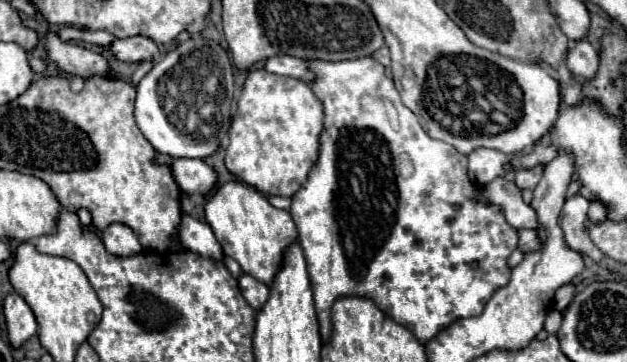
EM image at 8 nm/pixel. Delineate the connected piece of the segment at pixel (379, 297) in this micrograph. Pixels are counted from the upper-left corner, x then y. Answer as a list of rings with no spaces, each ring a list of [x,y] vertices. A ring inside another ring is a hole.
[[[366,56],[366,58],[356,58],[356,60],[344,60],[344,62],[312,60],[310,68],[316,72],[316,80],[310,86],[312,86],[314,94],[318,96],[318,100],[324,104],[324,114],[326,114],[324,116],[324,132],[320,136],[320,158],[318,158],[316,166],[312,168],[312,172],[308,174],[306,184],[294,194],[290,214],[292,214],[292,220],[298,228],[298,240],[304,250],[304,256],[306,256],[322,338],[328,340],[328,336],[330,336],[330,328],[332,328],[330,308],[332,308],[332,302],[340,296],[372,298],[376,302],[376,306],[386,316],[390,316],[398,324],[406,326],[422,344],[432,340],[432,336],[436,336],[436,332],[440,332],[440,328],[446,328],[448,324],[452,324],[452,320],[458,320],[464,316],[478,316],[484,310],[488,296],[492,296],[492,292],[496,288],[502,288],[508,282],[508,276],[510,276],[508,256],[512,254],[512,250],[518,244],[516,228],[512,228],[504,220],[500,206],[486,206],[486,204],[474,200],[478,186],[472,180],[468,180],[468,174],[466,174],[468,158],[464,154],[456,152],[456,148],[452,148],[450,144],[440,142],[440,140],[432,140],[422,130],[422,126],[418,124],[418,118],[402,104],[400,94],[394,88],[394,82],[390,78],[386,78],[382,64],[378,64],[376,60]],[[408,162],[412,164],[410,174],[406,174]]]

